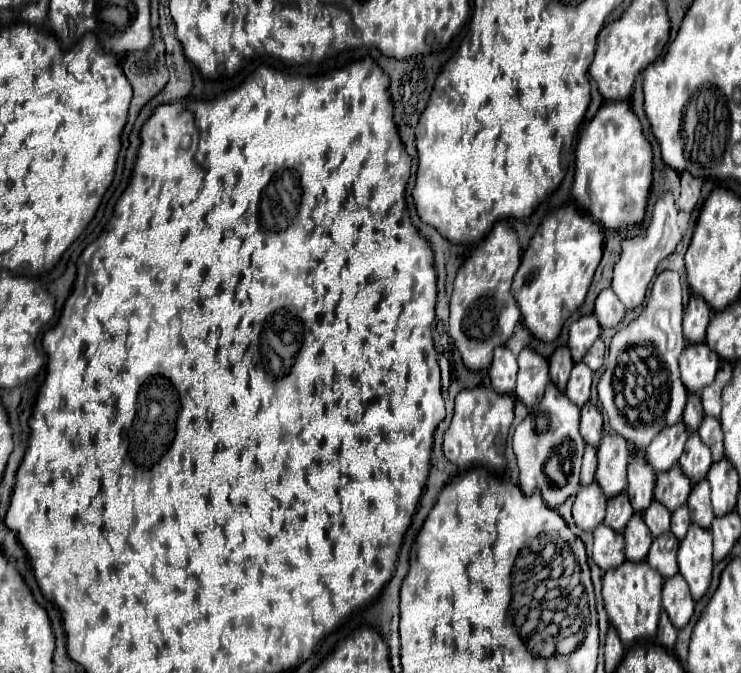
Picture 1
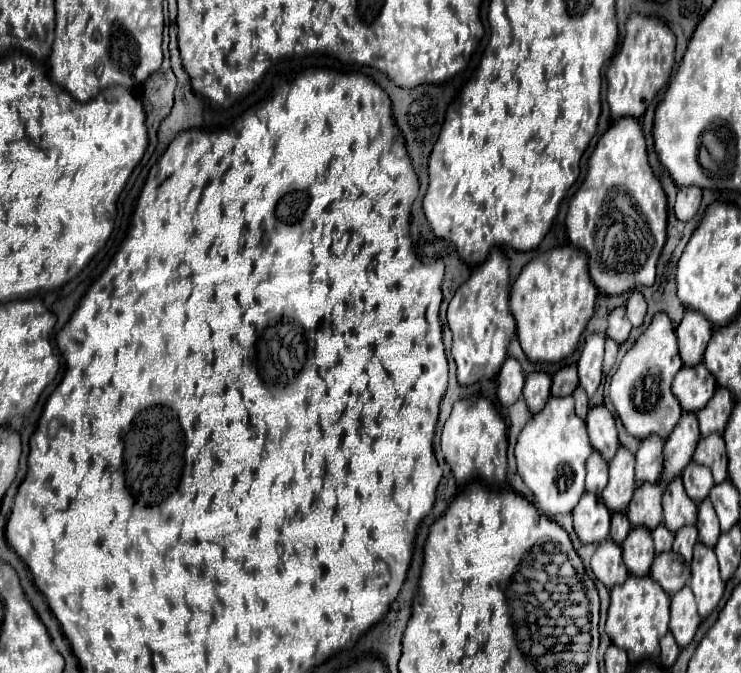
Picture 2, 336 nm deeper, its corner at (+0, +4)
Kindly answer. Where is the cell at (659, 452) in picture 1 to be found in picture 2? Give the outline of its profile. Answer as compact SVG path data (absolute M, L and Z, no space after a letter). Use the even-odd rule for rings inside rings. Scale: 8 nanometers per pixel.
M650 435L636 451L636 483L656 483L658 471L662 471L662 439Z

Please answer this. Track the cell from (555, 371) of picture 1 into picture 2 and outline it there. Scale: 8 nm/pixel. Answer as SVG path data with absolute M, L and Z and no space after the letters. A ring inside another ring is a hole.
M568 365L560 369L552 377L552 395L554 397L566 397L572 395L572 391L578 387L578 371L574 365Z

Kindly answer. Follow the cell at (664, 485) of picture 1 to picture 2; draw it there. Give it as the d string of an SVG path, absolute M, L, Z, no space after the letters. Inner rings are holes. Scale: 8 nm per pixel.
M678 479L678 483L670 483L670 487L664 489L662 505L664 505L664 525L672 533L676 533L678 529L682 529L686 525L696 523L698 507L686 495L686 491L682 487L682 479Z

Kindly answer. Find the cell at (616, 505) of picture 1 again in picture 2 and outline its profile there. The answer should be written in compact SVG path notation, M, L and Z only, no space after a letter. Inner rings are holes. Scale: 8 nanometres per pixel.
M622 513L622 515L612 515L612 527L610 527L610 537L612 537L612 541L620 545L620 543L626 539L628 531L630 531L630 523L628 523L626 515L624 515L624 513Z

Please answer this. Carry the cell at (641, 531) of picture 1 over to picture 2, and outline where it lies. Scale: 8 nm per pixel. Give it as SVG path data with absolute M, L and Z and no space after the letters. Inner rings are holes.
M644 527L632 529L630 535L626 537L626 541L622 543L622 555L624 555L626 567L632 575L638 575L638 577L648 575L650 565L656 557L654 543L650 539L650 531Z

